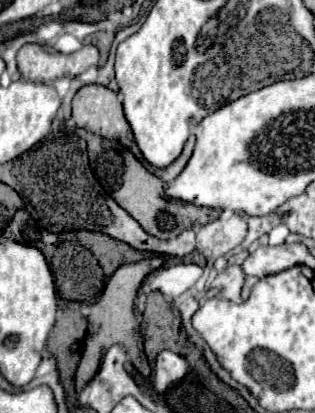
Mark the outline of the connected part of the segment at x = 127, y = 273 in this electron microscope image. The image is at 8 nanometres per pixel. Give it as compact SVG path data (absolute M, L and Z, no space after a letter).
M154 255L148 257L144 261L138 263L126 263L122 267L118 267L114 271L114 275L110 277L110 281L106 283L100 299L92 305L92 311L88 315L88 337L86 337L86 347L84 347L84 355L82 361L78 365L76 371L76 391L80 393L80 389L98 373L98 363L102 359L102 355L106 353L106 349L110 349L112 345L124 345L134 361L136 367L140 367L140 357L142 357L142 335L140 335L140 325L136 321L134 315L134 299L136 293L144 281L144 277L156 269L160 269L164 265L164 257Z

